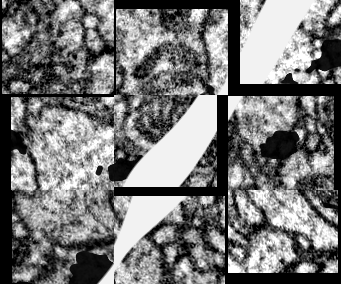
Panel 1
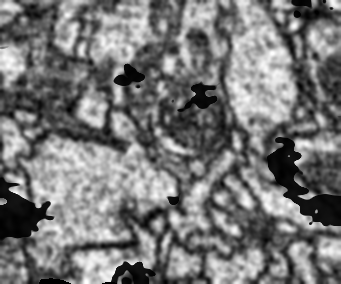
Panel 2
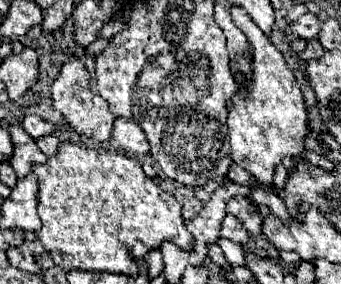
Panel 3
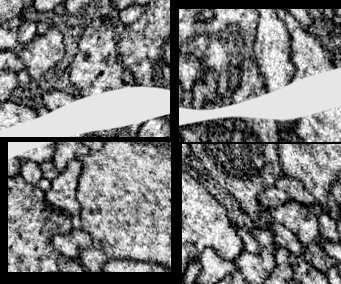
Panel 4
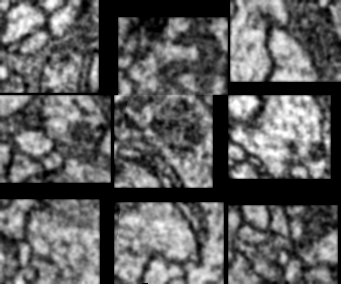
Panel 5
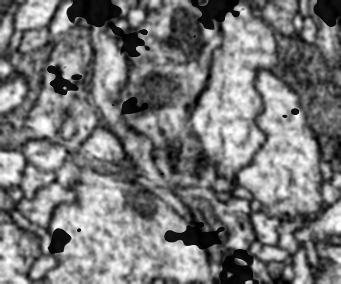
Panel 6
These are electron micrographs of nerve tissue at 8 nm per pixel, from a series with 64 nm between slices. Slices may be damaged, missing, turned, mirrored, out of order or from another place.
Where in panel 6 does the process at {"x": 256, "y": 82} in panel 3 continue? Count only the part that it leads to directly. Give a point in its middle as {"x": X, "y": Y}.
{"x": 286, "y": 175}

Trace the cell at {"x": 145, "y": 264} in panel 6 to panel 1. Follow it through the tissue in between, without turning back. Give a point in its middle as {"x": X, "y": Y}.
{"x": 77, "y": 162}

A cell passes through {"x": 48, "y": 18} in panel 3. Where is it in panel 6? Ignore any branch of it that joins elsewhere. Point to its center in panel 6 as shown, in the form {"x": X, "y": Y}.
{"x": 37, "y": 39}

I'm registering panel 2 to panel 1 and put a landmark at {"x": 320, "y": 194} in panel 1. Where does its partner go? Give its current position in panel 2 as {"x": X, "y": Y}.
{"x": 316, "y": 181}

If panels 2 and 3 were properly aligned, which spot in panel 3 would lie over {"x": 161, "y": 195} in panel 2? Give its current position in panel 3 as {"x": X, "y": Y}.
{"x": 160, "y": 219}

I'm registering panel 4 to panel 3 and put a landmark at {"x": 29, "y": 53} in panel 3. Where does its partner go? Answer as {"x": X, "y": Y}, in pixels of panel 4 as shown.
{"x": 52, "y": 28}

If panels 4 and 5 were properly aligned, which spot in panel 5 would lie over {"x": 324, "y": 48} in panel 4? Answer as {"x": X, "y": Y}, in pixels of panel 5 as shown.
{"x": 297, "y": 41}

